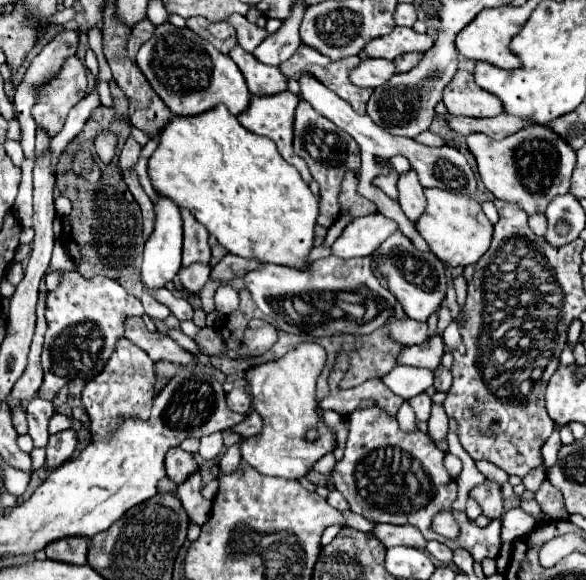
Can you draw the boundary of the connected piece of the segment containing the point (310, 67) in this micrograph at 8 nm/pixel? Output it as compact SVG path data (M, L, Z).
M303 44L293 56L279 66L279 69L285 78L297 78L297 74L301 72L313 74L315 78L325 82L337 96L345 98L357 114L365 114L367 100L373 94L373 88L355 86L349 78L349 72L357 68L359 62L361 62L359 56L331 62L317 50Z

